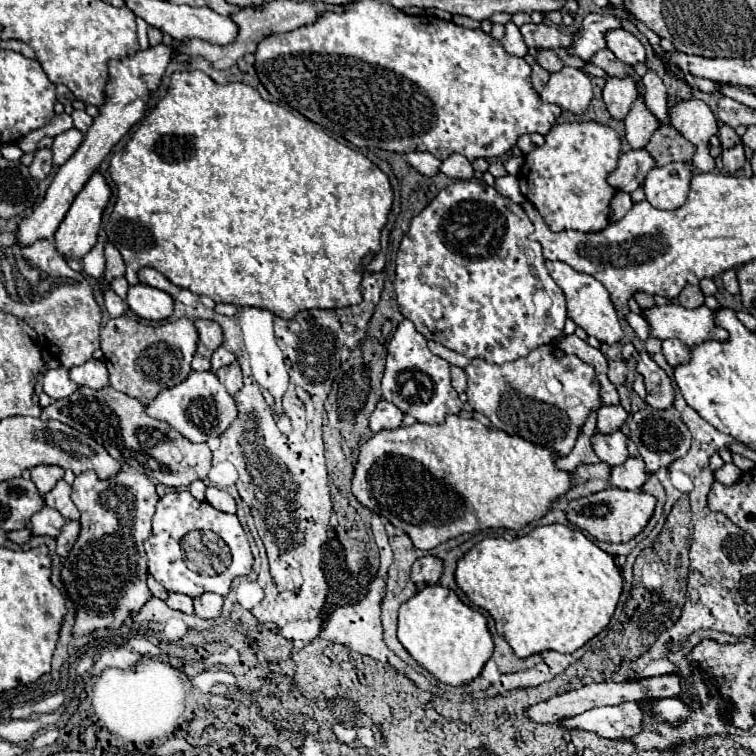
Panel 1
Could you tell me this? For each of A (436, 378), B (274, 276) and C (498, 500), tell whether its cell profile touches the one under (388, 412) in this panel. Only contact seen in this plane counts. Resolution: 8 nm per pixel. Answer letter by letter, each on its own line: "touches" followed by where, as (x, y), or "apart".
A: touches (393, 404)
B: apart
C: touches (386, 428)

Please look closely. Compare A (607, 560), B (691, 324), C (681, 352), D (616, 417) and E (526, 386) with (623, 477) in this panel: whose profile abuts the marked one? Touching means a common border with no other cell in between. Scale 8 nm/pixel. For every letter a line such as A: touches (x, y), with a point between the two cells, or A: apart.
A: apart
B: apart
C: apart
D: apart
E: apart

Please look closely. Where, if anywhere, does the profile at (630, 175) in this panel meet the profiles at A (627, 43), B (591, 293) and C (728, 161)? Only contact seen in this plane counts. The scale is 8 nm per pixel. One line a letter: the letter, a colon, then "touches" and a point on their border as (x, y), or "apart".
A: apart
B: apart
C: apart

